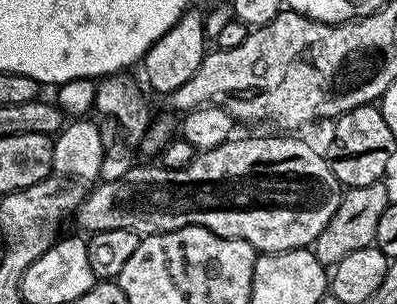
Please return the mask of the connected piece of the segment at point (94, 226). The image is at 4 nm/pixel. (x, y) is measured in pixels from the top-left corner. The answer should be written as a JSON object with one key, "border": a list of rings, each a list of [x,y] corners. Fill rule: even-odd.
{"border":[[[276,136],[280,138],[239,138],[233,137],[231,140],[224,142],[218,148],[206,150],[197,153],[192,163],[186,164],[184,168],[177,170],[168,170],[160,164],[155,166],[136,166],[133,170],[128,170],[125,174],[120,174],[117,178],[112,178],[109,182],[101,181],[95,185],[85,195],[84,201],[81,202],[78,210],[74,215],[77,221],[89,233],[98,231],[110,231],[114,228],[126,228],[132,230],[135,234],[141,236],[146,234],[161,234],[162,232],[170,232],[178,228],[186,228],[187,226],[201,226],[210,232],[214,232],[223,238],[237,238],[238,240],[246,240],[257,252],[265,254],[277,254],[283,250],[302,250],[311,247],[315,242],[318,232],[322,232],[322,228],[326,228],[326,224],[330,224],[330,216],[334,216],[334,212],[338,212],[338,204],[342,197],[342,187],[340,181],[334,176],[332,171],[332,163],[327,157],[313,153],[309,149],[309,145],[303,142],[300,136]]]}

